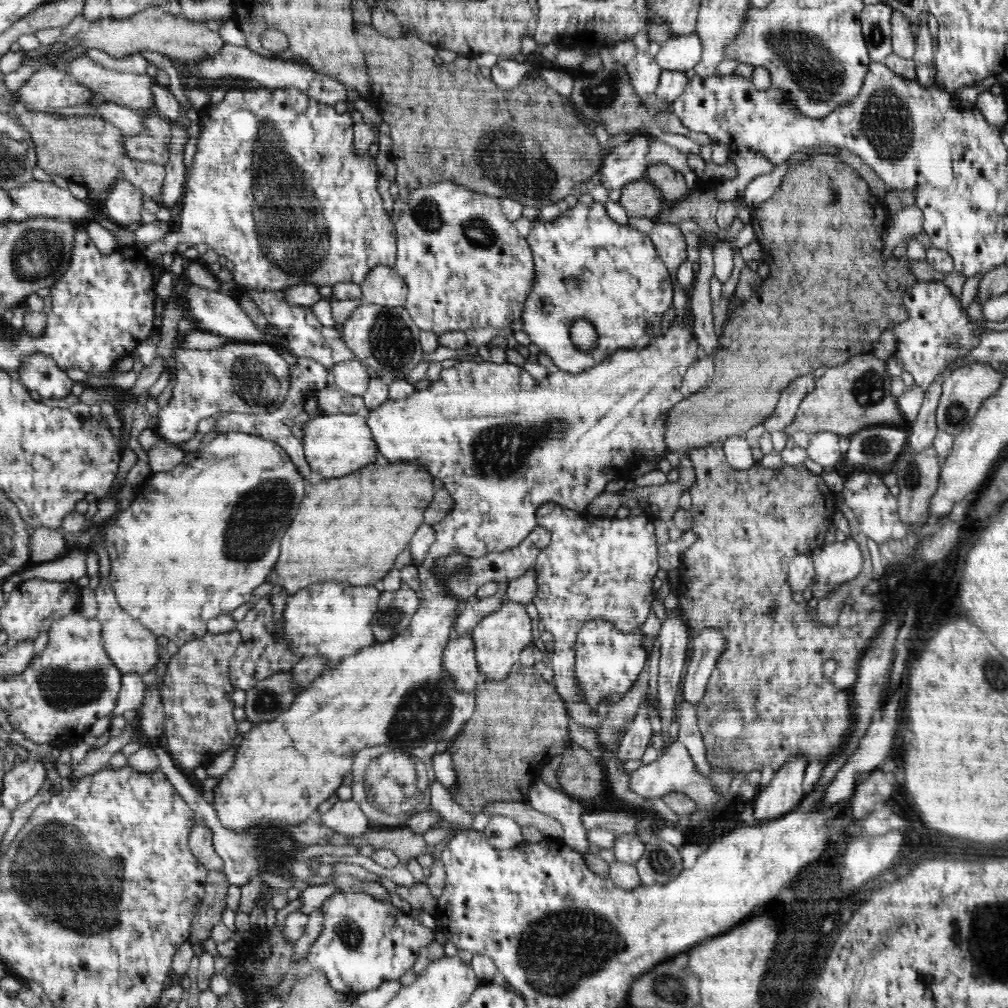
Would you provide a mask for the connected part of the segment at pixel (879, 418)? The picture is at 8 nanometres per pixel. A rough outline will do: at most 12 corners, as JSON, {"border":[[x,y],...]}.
{"border":[[884,360],[828,367],[783,431],[907,429]]}

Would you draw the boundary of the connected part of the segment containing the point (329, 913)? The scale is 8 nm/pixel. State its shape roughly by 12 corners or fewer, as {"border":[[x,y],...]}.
{"border":[[335,892],[307,962],[336,992],[400,980],[434,931]]}

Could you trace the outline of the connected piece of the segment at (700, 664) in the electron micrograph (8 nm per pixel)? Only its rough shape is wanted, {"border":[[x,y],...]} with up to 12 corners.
{"border":[[716,628],[693,638],[682,701],[696,705],[727,646]]}

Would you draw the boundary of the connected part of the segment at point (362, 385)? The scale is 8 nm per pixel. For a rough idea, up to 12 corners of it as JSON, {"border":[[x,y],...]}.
{"border":[[358,359],[329,369],[330,379],[356,397],[367,391],[372,373]]}

